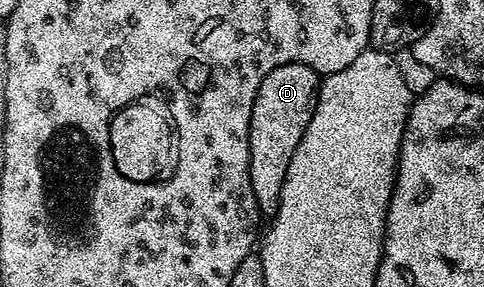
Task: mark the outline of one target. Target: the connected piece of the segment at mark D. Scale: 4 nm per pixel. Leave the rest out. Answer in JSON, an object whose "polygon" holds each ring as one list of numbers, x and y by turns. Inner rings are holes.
{"polygon":[[287,64,270,70,270,74,262,78,262,86,258,86,254,110,250,114,250,186,254,186,254,198,265,217,271,218,276,214,282,182,286,178,286,170,290,170,290,158,294,158,298,142,302,142,302,134,306,134,306,126,310,126,310,118,314,114,320,81,321,77,310,66]]}

